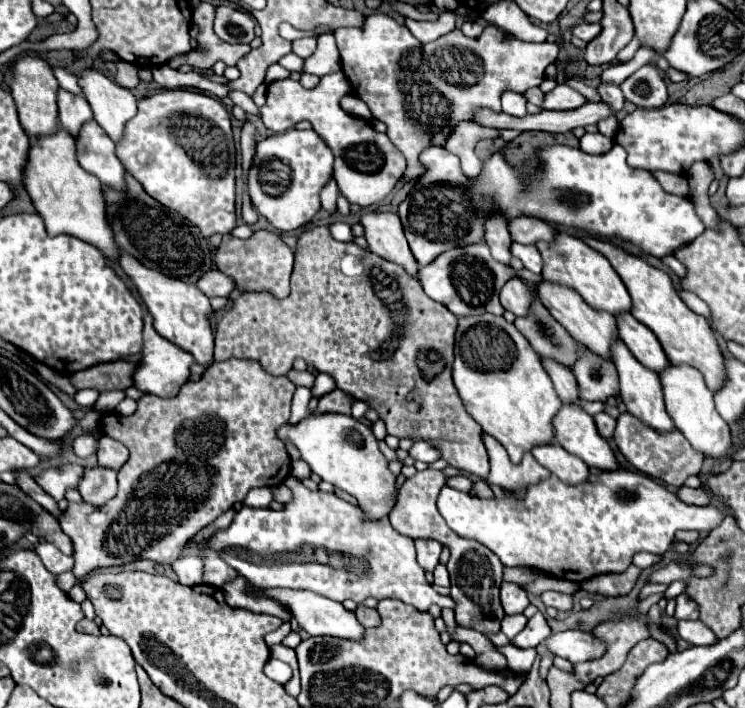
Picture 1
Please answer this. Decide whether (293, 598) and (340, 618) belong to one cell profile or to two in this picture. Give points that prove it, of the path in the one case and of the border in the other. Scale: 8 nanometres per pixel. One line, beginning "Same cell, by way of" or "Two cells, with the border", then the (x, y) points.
Same cell, by way of (317, 609)

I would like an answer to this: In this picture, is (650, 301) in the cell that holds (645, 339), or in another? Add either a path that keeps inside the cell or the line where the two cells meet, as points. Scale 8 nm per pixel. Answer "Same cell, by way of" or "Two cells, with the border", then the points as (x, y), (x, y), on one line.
Two cells, with the border (630, 312), (637, 321), (640, 321), (653, 331), (663, 351), (665, 351), (670, 364)

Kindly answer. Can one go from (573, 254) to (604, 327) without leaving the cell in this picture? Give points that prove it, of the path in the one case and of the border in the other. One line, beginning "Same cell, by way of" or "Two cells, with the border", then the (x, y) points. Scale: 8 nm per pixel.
Two cells, with the border (544, 280), (574, 289), (591, 307), (607, 311), (607, 313), (612, 313), (615, 316)

